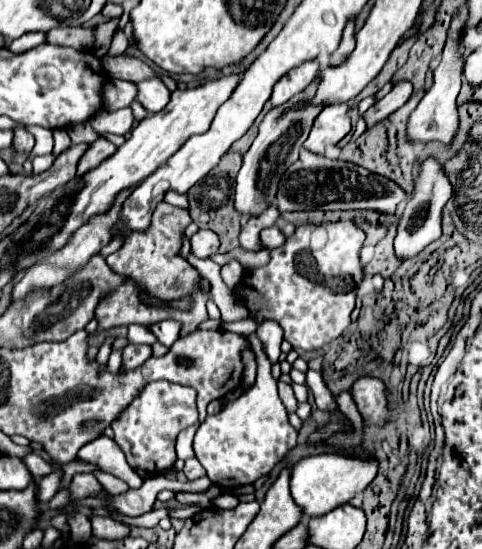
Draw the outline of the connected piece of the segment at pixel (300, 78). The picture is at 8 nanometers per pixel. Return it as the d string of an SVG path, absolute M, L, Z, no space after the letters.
M318 59L304 61L302 65L290 69L276 85L272 91L272 105L282 105L290 95L296 95L298 91L304 91L308 83L314 81L314 75L318 75Z

